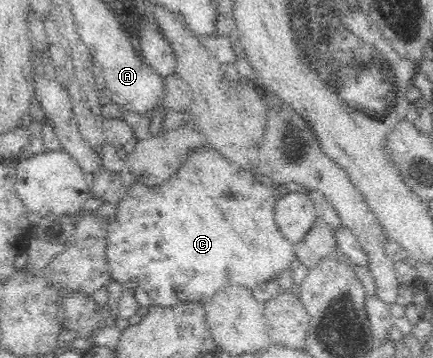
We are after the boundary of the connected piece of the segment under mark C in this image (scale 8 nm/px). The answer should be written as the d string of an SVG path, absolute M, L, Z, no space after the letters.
M205 146L190 150L190 153L178 169L178 173L175 173L170 181L165 183L165 185L161 185L161 187L150 189L139 183L128 183L125 196L116 205L117 211L115 211L115 217L107 221L105 256L109 270L111 270L111 281L125 285L135 284L141 288L141 291L148 293L153 305L172 308L177 304L183 305L189 302L209 301L223 285L249 285L249 289L253 289L255 285L273 279L287 265L296 261L294 245L283 239L283 235L279 233L279 229L277 229L277 225L273 221L273 209L275 209L276 205L273 192L269 187L257 183L251 172L242 170L235 164L229 163L219 153L216 153L211 148L207 149Z

